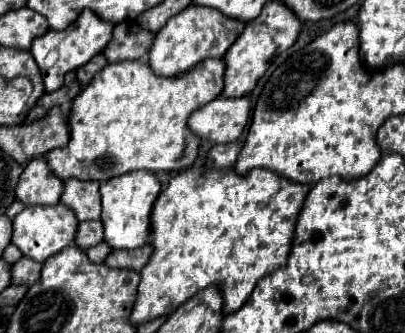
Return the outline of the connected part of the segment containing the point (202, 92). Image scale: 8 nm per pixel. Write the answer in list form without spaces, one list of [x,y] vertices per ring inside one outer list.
[[[205,59],[205,61],[201,61],[199,65],[195,65],[193,69],[185,71],[185,73],[181,73],[181,75],[177,75],[177,77],[157,77],[157,75],[153,75],[153,71],[149,69],[147,63],[139,63],[139,61],[121,61],[121,63],[105,65],[105,67],[89,81],[89,85],[73,99],[71,111],[69,111],[69,117],[67,117],[67,125],[69,125],[69,133],[71,133],[71,135],[69,135],[69,143],[67,143],[67,147],[63,147],[63,149],[53,149],[53,151],[49,151],[49,153],[45,155],[45,161],[47,161],[49,169],[51,169],[53,175],[59,177],[61,181],[67,181],[67,179],[75,177],[75,179],[91,179],[91,181],[99,181],[99,183],[105,183],[105,181],[111,179],[111,177],[117,177],[117,175],[123,175],[123,173],[135,171],[135,169],[147,169],[147,171],[153,171],[153,173],[157,173],[157,171],[175,171],[179,159],[183,157],[183,149],[185,149],[185,145],[187,145],[187,133],[189,133],[189,131],[187,131],[187,119],[189,119],[189,115],[191,115],[195,109],[201,109],[203,105],[207,105],[209,101],[213,101],[215,97],[221,95],[221,91],[223,91],[223,69],[225,69],[223,59]]]

